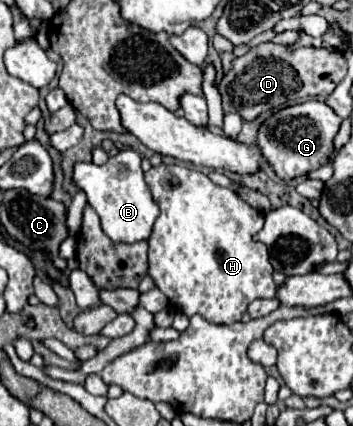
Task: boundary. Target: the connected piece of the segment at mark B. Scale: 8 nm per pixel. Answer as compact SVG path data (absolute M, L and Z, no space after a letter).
M124 150L112 156L104 166L96 164L76 164L74 182L86 192L88 204L98 212L102 220L104 234L114 242L138 242L148 240L152 234L152 224L156 222L160 210L152 200L150 188L146 186L144 172L140 168L140 154L134 150Z

